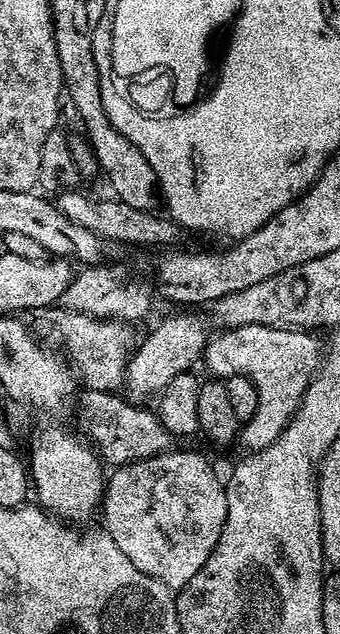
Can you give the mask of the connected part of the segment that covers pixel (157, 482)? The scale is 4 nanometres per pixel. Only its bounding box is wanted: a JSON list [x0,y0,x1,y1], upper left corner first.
[99,450,227,590]

